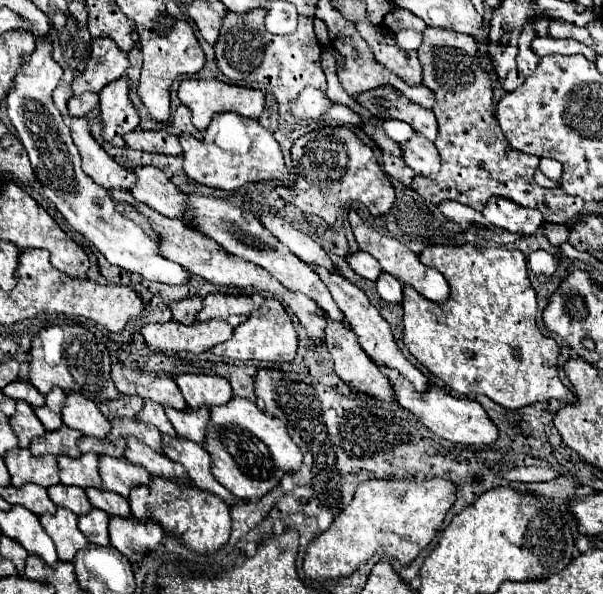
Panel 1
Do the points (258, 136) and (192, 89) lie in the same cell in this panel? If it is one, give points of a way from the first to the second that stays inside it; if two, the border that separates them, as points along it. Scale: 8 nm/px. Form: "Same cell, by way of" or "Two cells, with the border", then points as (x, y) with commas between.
Two cells, with the border (203, 133), (210, 125), (212, 118), (222, 112), (235, 112), (244, 118), (258, 119)

